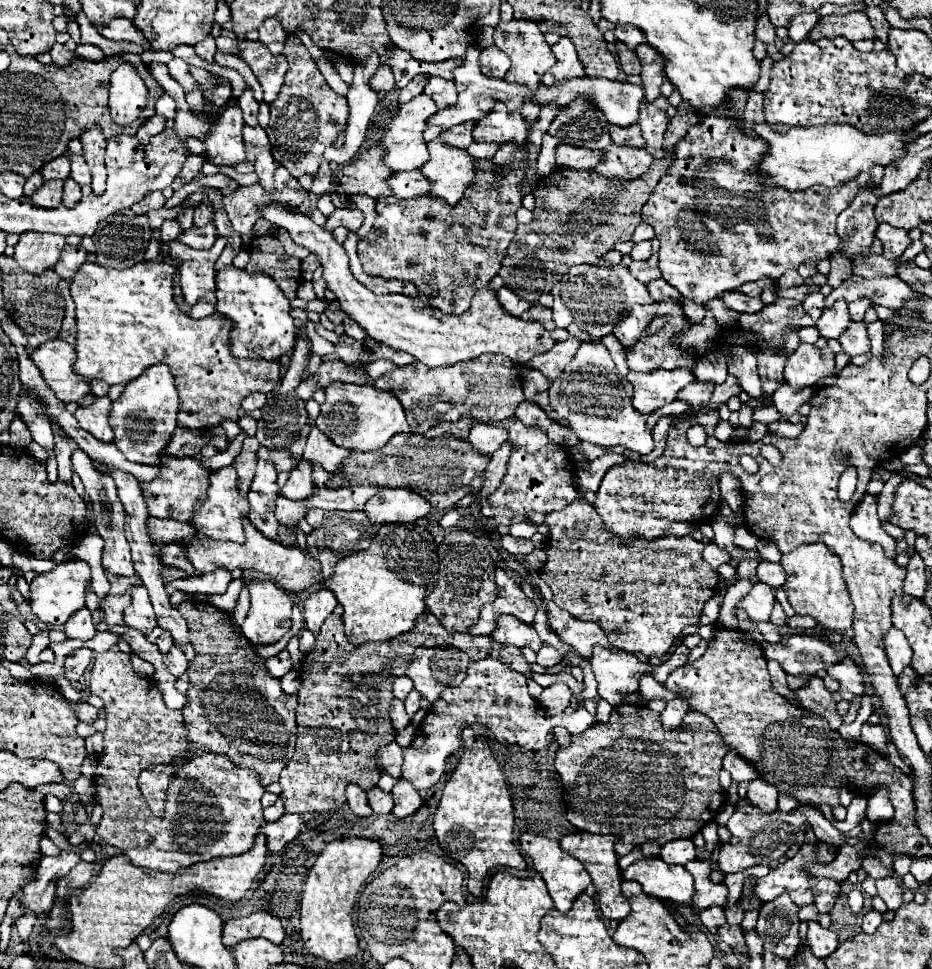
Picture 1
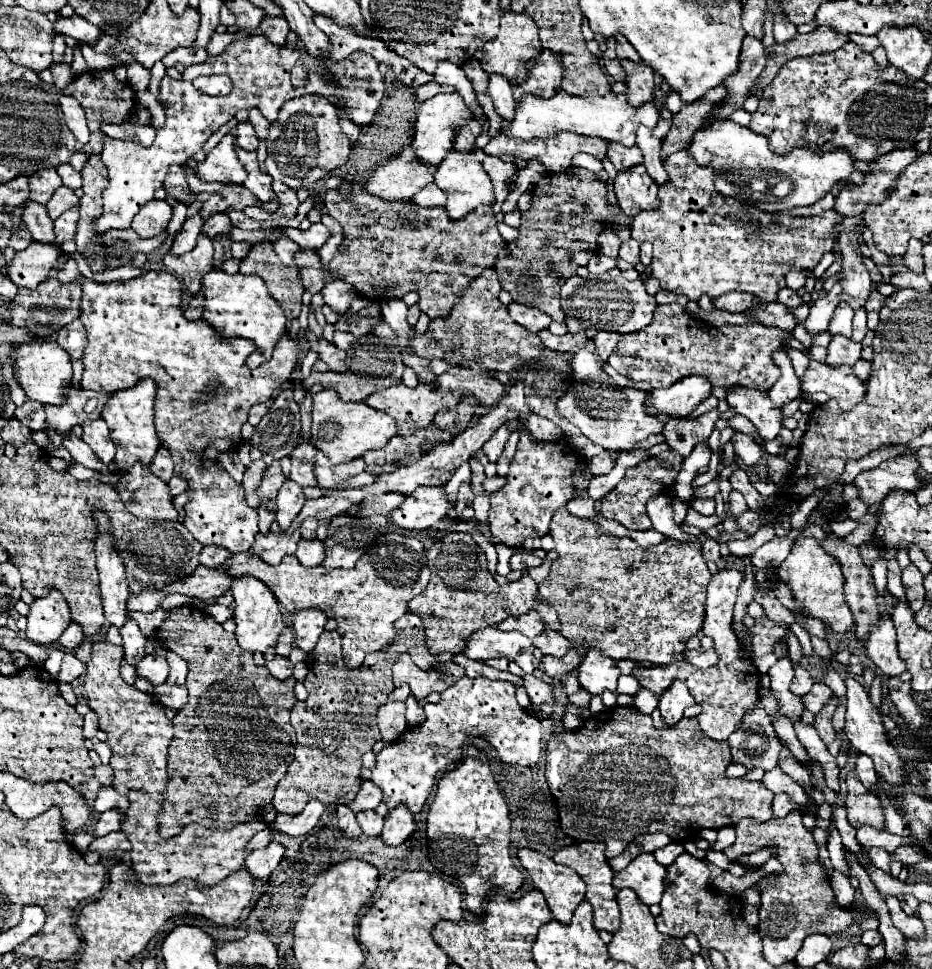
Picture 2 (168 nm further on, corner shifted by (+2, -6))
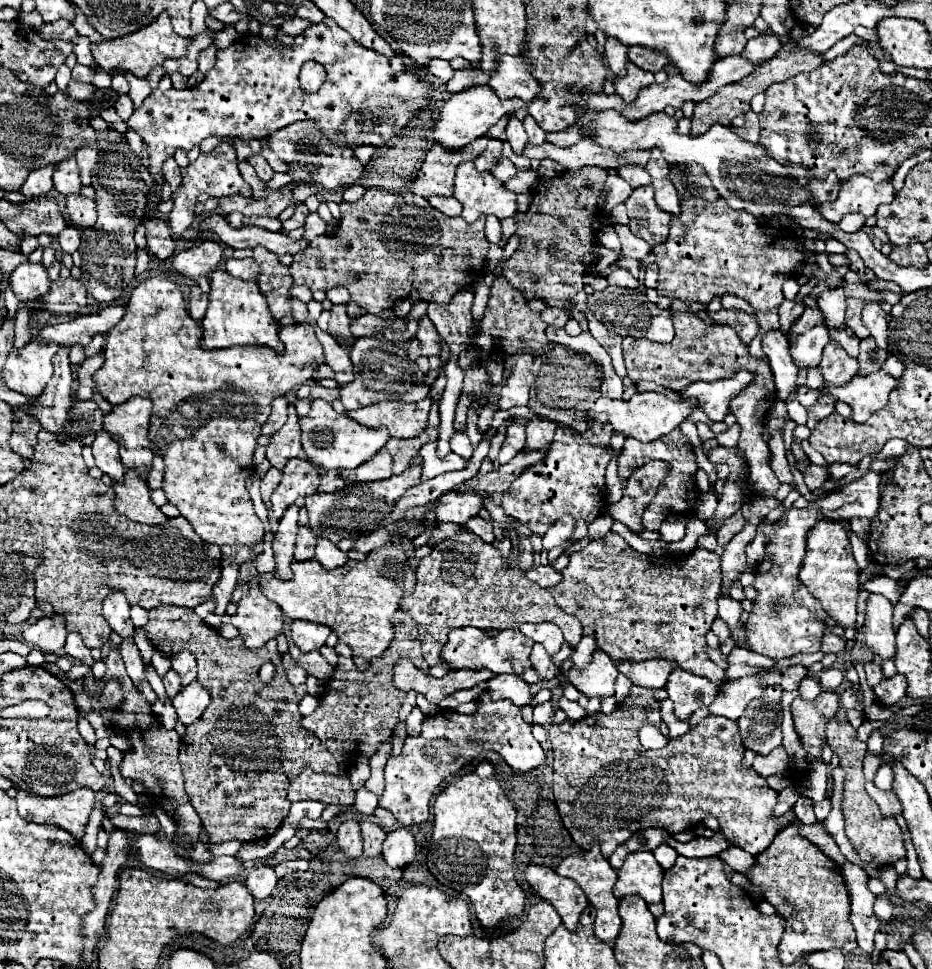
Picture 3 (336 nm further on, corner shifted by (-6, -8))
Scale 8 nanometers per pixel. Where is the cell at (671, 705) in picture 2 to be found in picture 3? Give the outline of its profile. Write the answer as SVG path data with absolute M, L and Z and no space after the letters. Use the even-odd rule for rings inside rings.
M673 666L665 690L673 700L677 718L689 718L697 708L709 706L719 692L719 688L711 680L689 674L677 666Z

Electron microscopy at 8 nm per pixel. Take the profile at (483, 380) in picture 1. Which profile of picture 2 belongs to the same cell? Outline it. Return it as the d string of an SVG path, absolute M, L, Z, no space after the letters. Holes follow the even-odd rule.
M450 367L445 373L438 376L437 382L438 385L435 388L427 386L423 382L419 382L415 388L409 388L403 382L399 382L397 386L389 386L389 388L373 392L365 400L365 404L393 416L397 420L399 434L409 436L419 428L427 428L439 410L455 410L455 406L463 398L464 391L472 392L473 396L479 400L479 406L483 406L483 408L495 406L505 396L505 386L497 378L493 378L490 371L486 370L477 372L467 368Z

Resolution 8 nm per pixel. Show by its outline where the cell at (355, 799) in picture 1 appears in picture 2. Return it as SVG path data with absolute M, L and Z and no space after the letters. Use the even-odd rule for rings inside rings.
M345 804L337 806L337 820L339 820L337 828L343 830L349 838L357 838L357 836L361 836L361 826L357 826L355 812L353 812L349 806L345 806Z

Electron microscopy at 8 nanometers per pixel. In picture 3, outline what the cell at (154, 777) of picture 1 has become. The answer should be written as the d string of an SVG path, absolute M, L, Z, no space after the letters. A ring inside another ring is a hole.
M161 606L149 610L149 622L143 626L143 630L155 646L155 650L163 652L165 656L175 656L181 650L191 650L199 666L197 680L213 698L213 702L207 706L201 718L195 724L187 726L187 732L179 748L185 790L203 826L207 828L211 842L251 842L271 838L279 830L281 822L287 818L291 808L291 802L287 800L287 788L291 780L295 780L307 766L319 762L319 772L331 772L335 776L341 776L339 762L335 760L335 756L323 746L323 742L313 732L305 730L301 724L299 702L303 700L307 686L289 684L281 666L275 666L275 676L271 682L263 682L259 678L259 668L271 660L267 646L249 650L245 648L244 641L239 636L233 640L225 640L215 628L207 626L193 610L177 606Z

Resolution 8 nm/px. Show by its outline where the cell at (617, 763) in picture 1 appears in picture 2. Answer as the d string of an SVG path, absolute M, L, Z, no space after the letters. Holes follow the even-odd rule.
M613 706L583 722L575 732L551 736L547 742L545 778L551 794L557 800L561 828L567 836L583 842L605 842L605 856L619 856L639 834L663 832L673 842L689 842L699 836L703 828L735 826L741 818L755 818L759 822L771 818L773 792L763 782L747 782L741 778L727 778L725 770L731 764L729 744L715 742L700 729L696 718L681 719L681 728L655 728L651 716L643 716L631 706Z

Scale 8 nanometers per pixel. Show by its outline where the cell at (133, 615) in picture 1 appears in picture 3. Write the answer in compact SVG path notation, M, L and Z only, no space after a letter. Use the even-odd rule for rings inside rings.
M123 640L123 644L119 648L121 648L121 656L123 656L123 662L125 662L129 678L133 680L135 688L141 690L141 694L147 700L147 704L153 706L153 702L157 700L157 694L153 692L153 688L149 686L149 682L145 678L145 666L143 666L143 660L139 656L139 650L137 650L135 642L133 640Z

